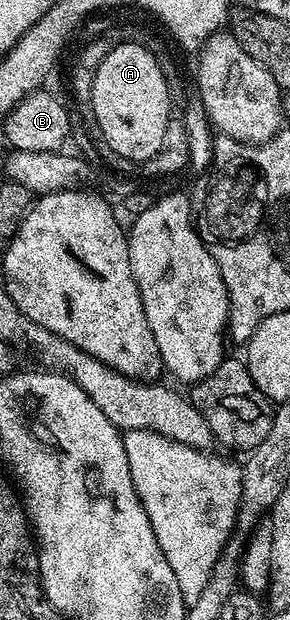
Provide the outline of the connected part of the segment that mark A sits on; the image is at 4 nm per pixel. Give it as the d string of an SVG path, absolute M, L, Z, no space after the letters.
M146 43L123 44L110 50L109 54L97 66L97 74L93 80L92 108L97 116L97 123L101 126L104 141L116 151L121 158L134 162L142 162L153 158L157 150L165 142L165 126L173 115L173 101L166 86L164 65L147 49Z

